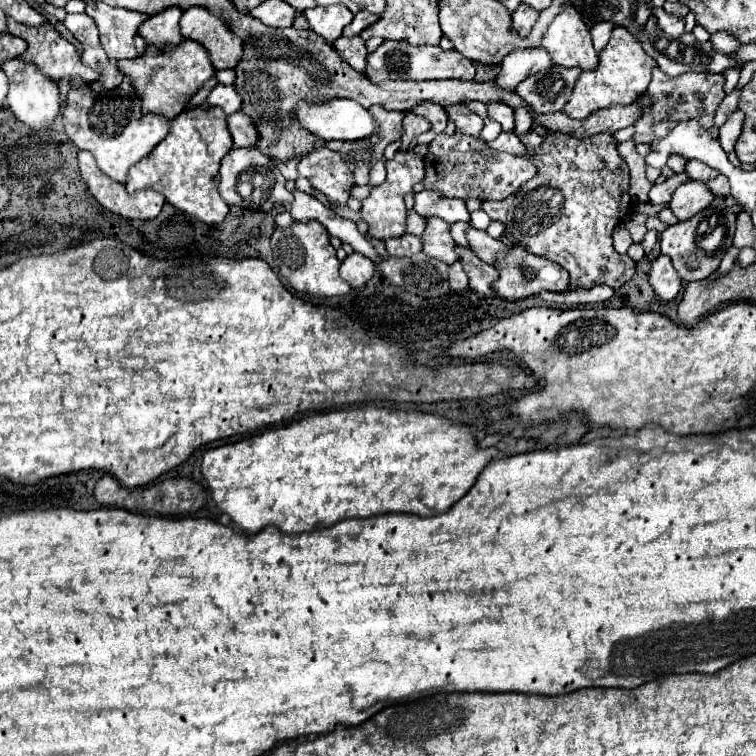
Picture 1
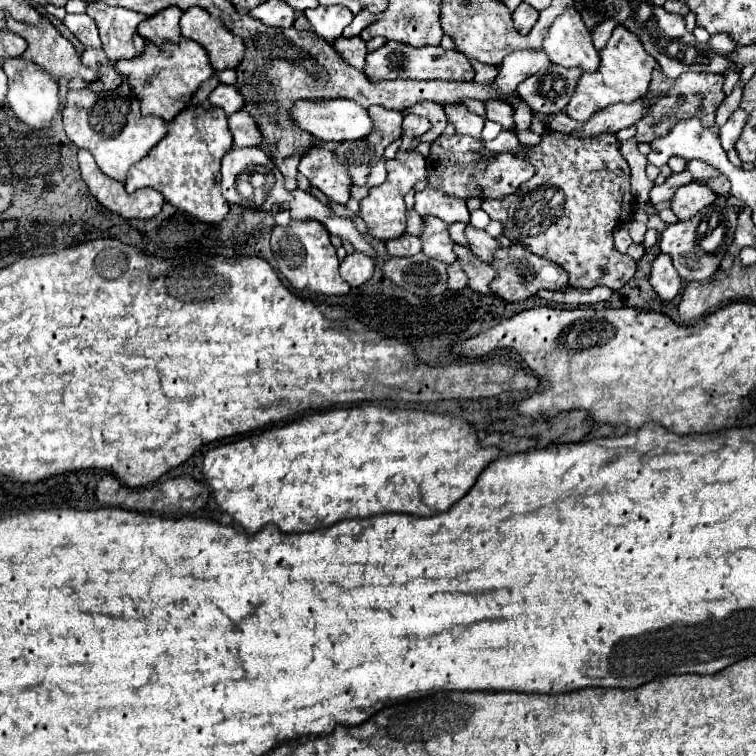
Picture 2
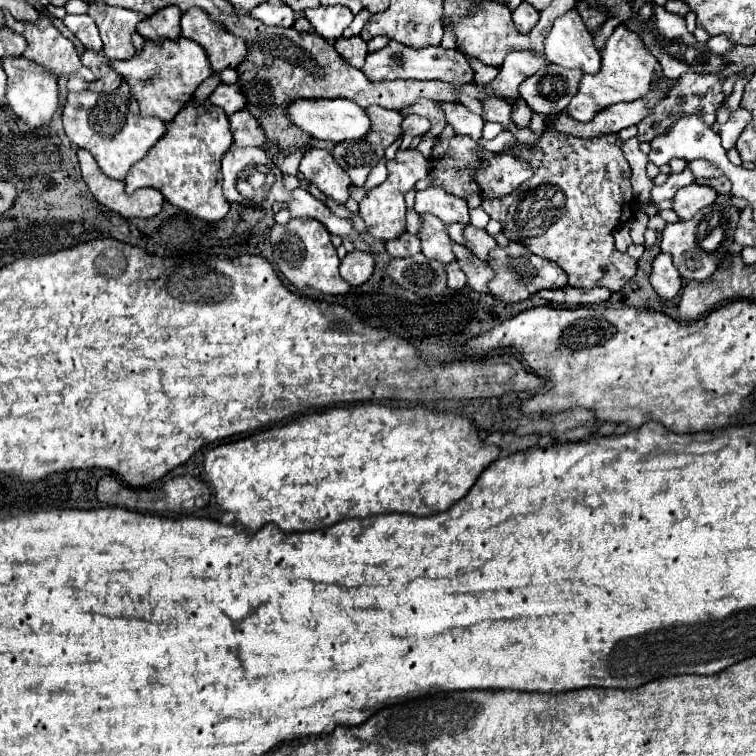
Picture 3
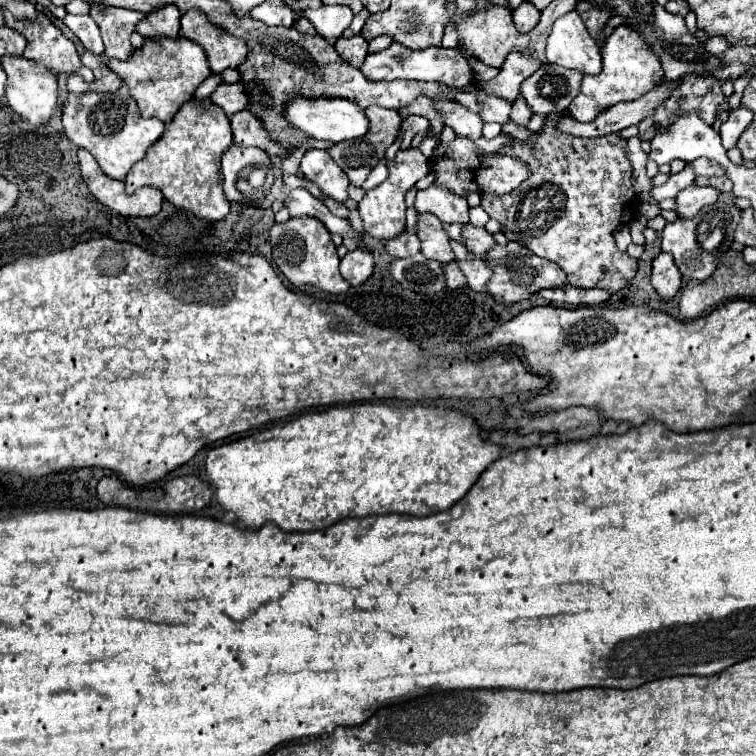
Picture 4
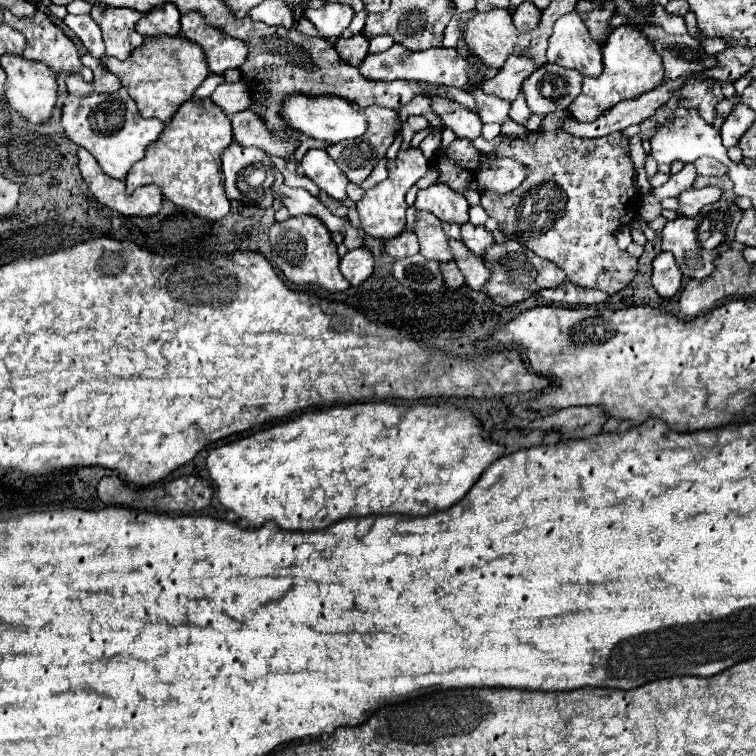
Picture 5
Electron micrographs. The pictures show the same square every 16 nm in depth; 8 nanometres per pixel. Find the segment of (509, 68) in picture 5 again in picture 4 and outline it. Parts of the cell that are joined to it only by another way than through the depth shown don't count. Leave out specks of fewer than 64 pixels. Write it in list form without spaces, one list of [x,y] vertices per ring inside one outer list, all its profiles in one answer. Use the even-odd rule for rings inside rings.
[[[514,52],[506,58],[498,76],[492,78],[490,82],[484,82],[484,92],[486,94],[496,94],[496,96],[500,96],[508,102],[514,102],[518,92],[520,92],[520,84],[530,74],[534,74],[538,68],[542,68],[542,62],[538,62],[530,54]]]

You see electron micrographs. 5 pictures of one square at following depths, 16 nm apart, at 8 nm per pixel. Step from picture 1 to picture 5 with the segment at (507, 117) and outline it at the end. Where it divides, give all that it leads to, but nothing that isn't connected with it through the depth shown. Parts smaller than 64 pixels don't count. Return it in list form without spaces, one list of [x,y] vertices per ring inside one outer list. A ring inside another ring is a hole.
[[[466,84],[462,90],[474,96],[474,102],[476,102],[476,108],[478,108],[478,116],[480,116],[480,120],[484,124],[486,122],[498,122],[498,124],[502,124],[506,120],[506,116],[510,112],[510,102],[500,100],[496,96],[486,96],[480,88],[470,86],[470,84]]]

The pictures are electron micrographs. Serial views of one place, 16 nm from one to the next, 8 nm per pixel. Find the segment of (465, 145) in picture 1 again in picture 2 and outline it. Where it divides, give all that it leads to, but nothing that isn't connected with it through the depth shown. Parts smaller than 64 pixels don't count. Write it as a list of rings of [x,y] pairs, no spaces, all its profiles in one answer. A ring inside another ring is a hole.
[[[454,134],[452,138],[438,136],[428,156],[428,186],[440,188],[448,196],[464,200],[470,196],[504,198],[512,194],[522,182],[530,180],[530,176],[534,176],[534,168],[528,160],[508,152],[490,152],[478,140],[460,134]]]

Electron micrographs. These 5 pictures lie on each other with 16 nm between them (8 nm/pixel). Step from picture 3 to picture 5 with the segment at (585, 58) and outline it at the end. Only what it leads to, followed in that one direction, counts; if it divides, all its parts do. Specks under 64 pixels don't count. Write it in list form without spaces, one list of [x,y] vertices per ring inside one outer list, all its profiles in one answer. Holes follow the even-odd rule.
[[[576,12],[564,14],[556,20],[548,46],[548,62],[576,70],[582,76],[602,74],[602,50],[598,42],[592,40]]]

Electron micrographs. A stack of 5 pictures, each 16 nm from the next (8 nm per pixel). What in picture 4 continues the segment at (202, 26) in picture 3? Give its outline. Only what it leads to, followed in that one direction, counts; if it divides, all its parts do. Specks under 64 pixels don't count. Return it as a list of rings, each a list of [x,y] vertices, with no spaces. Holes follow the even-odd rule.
[[[188,10],[182,16],[182,34],[204,48],[214,74],[222,74],[228,68],[238,68],[248,52],[244,40],[228,36],[222,28],[210,24],[200,10]]]

